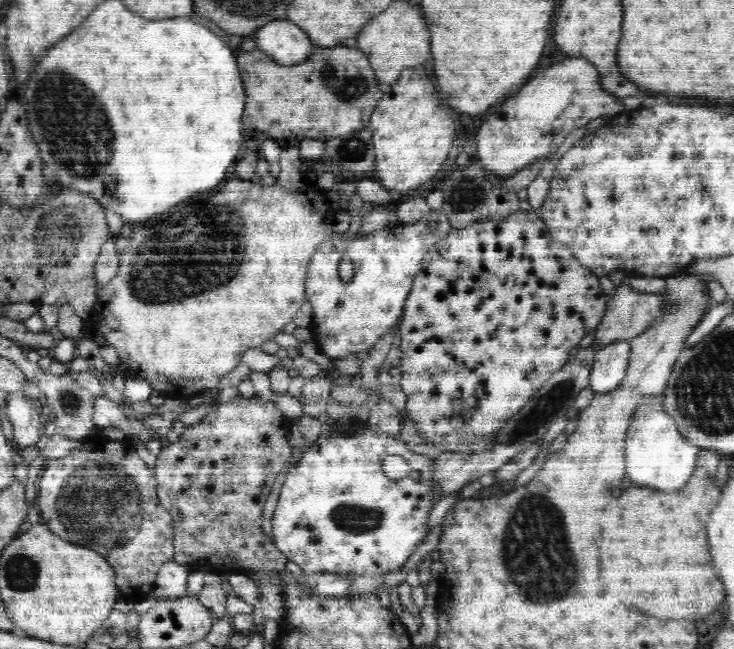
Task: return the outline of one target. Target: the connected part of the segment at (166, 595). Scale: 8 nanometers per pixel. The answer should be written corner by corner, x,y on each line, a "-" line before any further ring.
168,560
162,564
154,585
157,599
175,599
184,597
187,589
187,577
191,568
178,564
174,560

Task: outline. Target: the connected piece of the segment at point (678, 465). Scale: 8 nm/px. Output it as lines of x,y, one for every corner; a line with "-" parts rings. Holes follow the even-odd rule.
646,400
634,414
627,428
625,443
626,476
640,486
656,490
676,490
682,488
692,476
701,447
690,444
680,435
672,416
661,408
662,400
-
632,464
632,466
630,466

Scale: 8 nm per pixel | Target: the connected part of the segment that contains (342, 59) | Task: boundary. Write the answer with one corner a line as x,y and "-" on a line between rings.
344,44
332,47
314,48
310,56
296,65
281,66
271,60
264,51
242,52
236,50
236,59
243,77
244,91
247,94
243,123
245,129
260,130
274,140
300,140
318,138
331,140
367,128
371,114
383,94
378,90
378,81
368,58
358,48
347,48

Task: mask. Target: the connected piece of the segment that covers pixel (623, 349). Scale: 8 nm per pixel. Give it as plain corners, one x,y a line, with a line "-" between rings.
626,339
613,341
598,349
593,361
589,387
595,393
612,392
618,388
626,376
630,352
631,343

